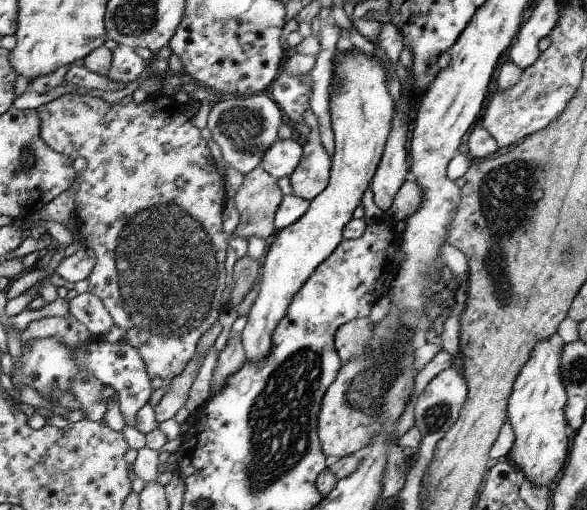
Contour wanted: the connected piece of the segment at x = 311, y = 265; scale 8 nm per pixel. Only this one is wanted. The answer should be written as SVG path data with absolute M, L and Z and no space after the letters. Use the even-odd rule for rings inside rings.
M348 46L336 50L333 55L329 117L335 151L331 157L330 178L327 187L310 201L305 215L289 227L276 231L269 240L261 268L259 293L241 333L246 361L257 363L269 357L273 331L287 315L291 299L344 239L343 228L352 220L353 211L361 204L363 194L371 185L395 115L393 98L386 87L386 69L381 62L375 52L366 55ZM335 81L339 81L339 85L333 85Z

